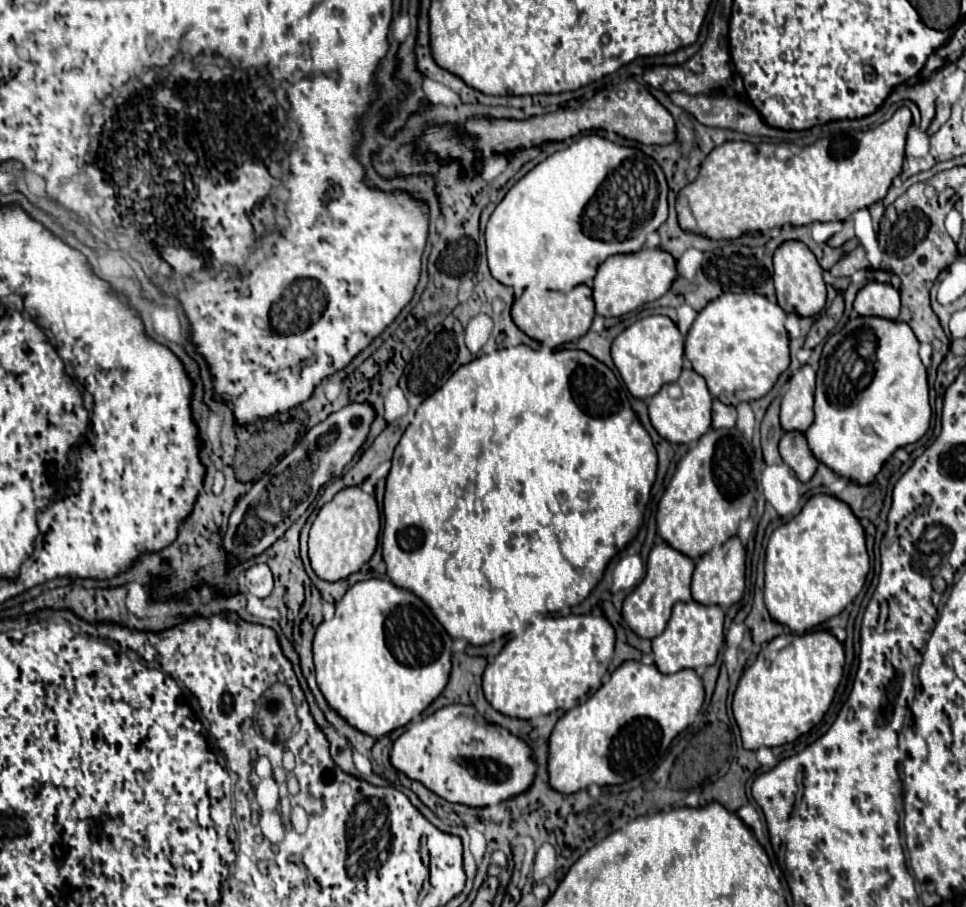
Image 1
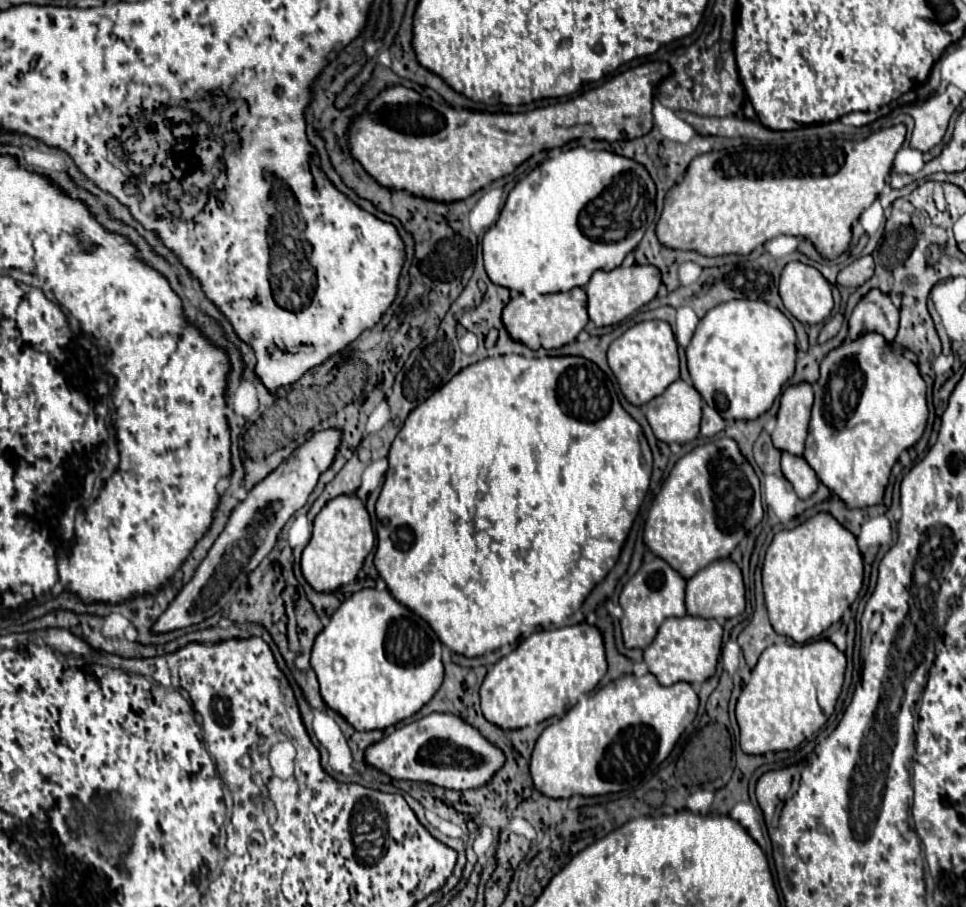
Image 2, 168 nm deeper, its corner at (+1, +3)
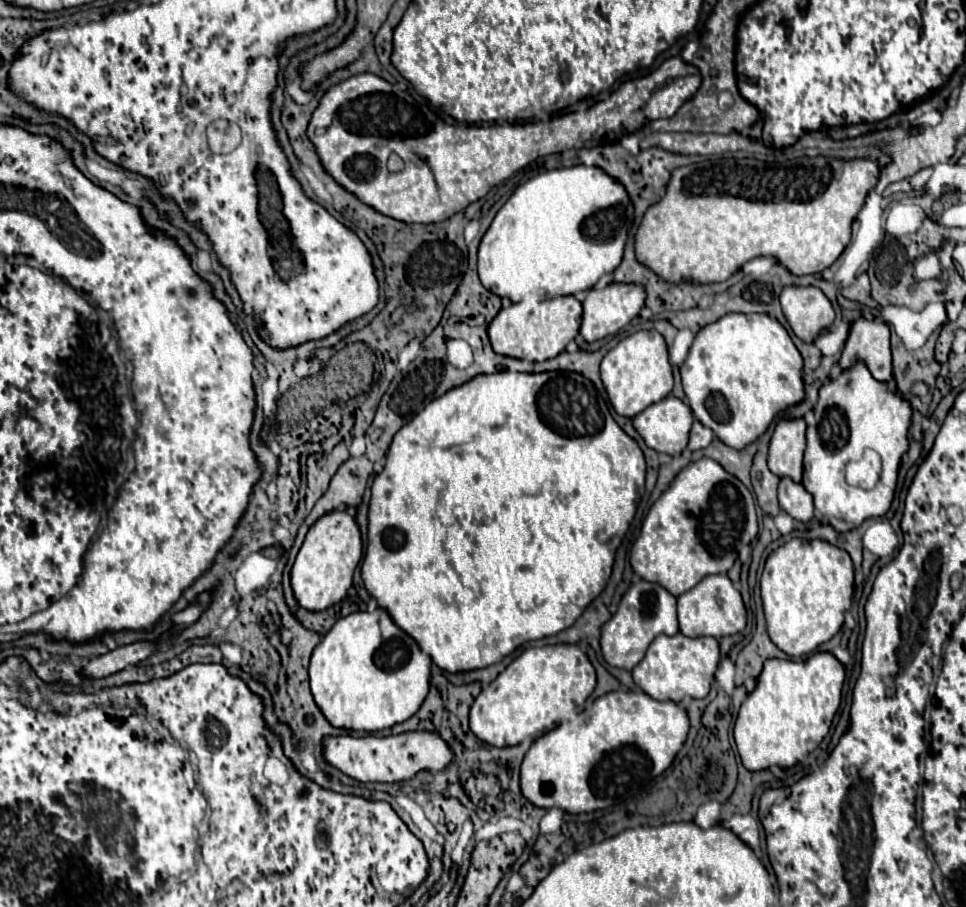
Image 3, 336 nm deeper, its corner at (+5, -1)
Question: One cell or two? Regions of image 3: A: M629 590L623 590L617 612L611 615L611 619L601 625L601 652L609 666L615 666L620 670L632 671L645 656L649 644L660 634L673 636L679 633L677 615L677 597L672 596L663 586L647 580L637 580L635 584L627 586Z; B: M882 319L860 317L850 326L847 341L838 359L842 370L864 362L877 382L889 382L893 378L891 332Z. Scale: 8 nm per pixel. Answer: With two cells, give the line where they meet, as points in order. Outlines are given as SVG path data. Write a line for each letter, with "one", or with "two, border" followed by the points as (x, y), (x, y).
A: one
B: one

